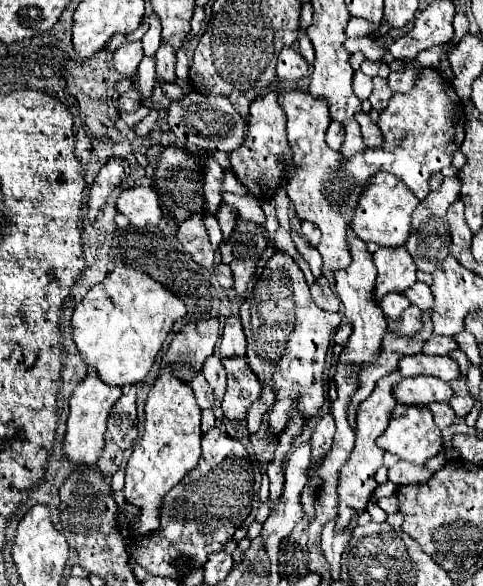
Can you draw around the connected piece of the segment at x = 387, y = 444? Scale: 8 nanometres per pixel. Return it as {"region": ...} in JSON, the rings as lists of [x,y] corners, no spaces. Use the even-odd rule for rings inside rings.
{"region":[[[396,404],[394,412],[390,414],[388,428],[376,440],[376,444],[382,450],[400,456],[402,460],[408,460],[408,462],[412,462],[416,466],[424,466],[424,462],[428,458],[432,458],[432,456],[436,456],[440,452],[438,450],[438,438],[442,438],[440,430],[434,424],[432,414],[430,414],[430,410],[426,406],[402,406],[402,404]]]}

